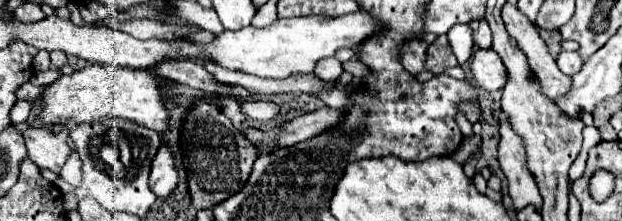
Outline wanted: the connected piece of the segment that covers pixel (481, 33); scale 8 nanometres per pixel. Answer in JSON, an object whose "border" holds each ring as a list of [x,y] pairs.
{"border":[[[484,19],[480,21],[480,27],[478,27],[478,31],[474,33],[474,41],[476,41],[476,45],[478,45],[480,49],[490,49],[492,35],[490,35],[490,27],[488,27],[488,23],[486,23]]]}

